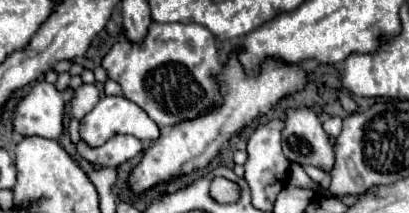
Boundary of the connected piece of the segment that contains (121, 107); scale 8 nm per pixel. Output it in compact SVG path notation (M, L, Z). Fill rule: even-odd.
M101 97L99 103L81 119L81 125L79 125L81 141L85 141L89 147L99 147L117 133L127 133L137 137L139 141L149 143L149 141L155 141L155 137L159 137L159 127L133 101L127 101L125 97Z

